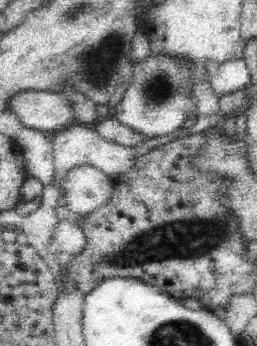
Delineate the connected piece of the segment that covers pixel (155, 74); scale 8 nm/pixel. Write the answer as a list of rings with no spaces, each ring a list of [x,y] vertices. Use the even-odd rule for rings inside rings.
[[[149,56],[146,62],[132,63],[133,83],[115,108],[115,119],[135,132],[153,138],[165,136],[181,127],[196,104],[189,97],[187,86],[191,80],[191,67],[183,59],[170,56]]]

